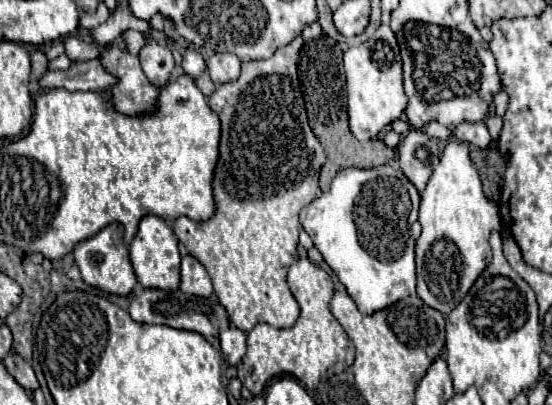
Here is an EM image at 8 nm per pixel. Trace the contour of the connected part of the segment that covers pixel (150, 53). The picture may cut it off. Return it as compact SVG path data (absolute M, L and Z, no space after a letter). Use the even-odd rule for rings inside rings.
M155 40L147 42L139 52L139 60L141 60L141 68L151 84L155 84L155 86L167 84L171 70L173 70L173 56L167 46L163 46Z

